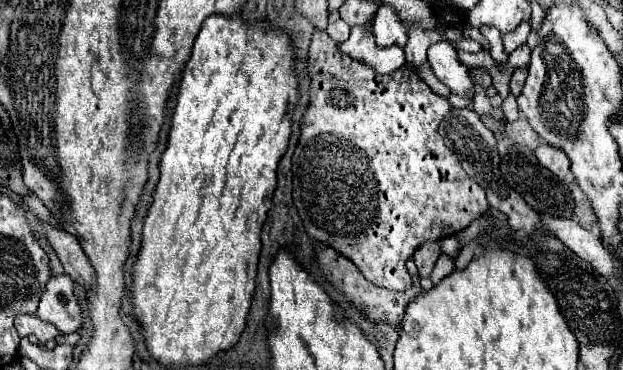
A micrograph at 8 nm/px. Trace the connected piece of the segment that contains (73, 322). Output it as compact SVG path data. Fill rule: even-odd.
M68 275L52 277L44 289L36 315L58 327L60 333L74 333L82 327L82 307L72 295L72 279Z

